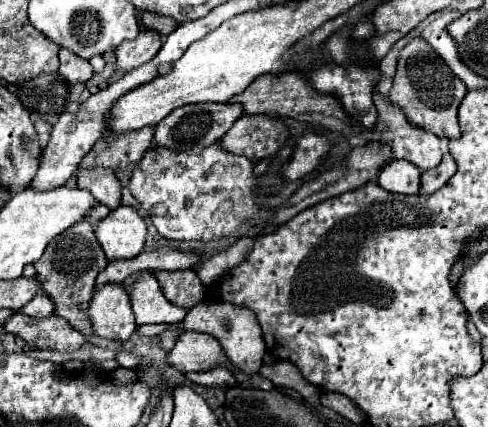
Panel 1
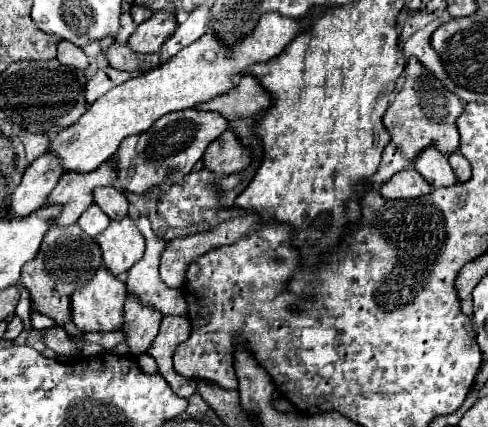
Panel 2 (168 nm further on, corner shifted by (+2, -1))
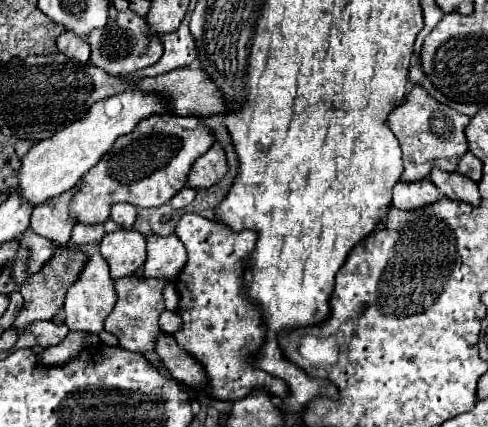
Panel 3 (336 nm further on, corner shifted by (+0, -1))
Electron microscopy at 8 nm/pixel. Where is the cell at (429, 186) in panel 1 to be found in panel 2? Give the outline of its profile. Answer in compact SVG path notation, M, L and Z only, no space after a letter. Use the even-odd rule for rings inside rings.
M460 152L450 154L448 162L450 162L450 166L452 166L452 170L454 170L456 178L458 178L458 182L466 182L470 178L470 164L468 164L468 160Z

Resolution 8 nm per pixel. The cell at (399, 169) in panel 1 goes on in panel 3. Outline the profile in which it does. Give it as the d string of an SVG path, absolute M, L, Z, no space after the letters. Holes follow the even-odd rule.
M424 178L422 182L398 182L394 186L394 208L398 210L418 210L424 206L434 204L440 200L440 190L430 182L430 178Z

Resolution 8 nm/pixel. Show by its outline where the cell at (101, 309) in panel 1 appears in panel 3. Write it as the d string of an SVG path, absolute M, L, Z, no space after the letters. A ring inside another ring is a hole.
M94 252L94 254L88 256L78 280L66 292L66 300L64 300L64 316L66 316L66 320L64 320L64 324L70 330L100 334L102 328L104 328L106 316L114 308L114 302L116 302L114 280L110 278L110 272L108 272L108 266L106 266L106 260L102 258L102 254Z

